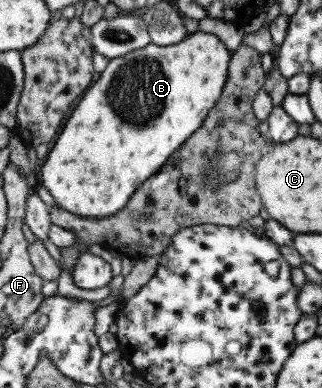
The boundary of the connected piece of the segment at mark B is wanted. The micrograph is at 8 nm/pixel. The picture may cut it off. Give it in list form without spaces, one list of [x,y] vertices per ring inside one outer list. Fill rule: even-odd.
[[[196,30],[178,44],[170,46],[160,46],[150,43],[148,46],[132,51],[126,56],[111,59],[106,70],[99,76],[98,80],[85,92],[77,102],[73,110],[72,117],[65,123],[63,129],[54,140],[55,146],[51,149],[41,170],[40,184],[46,187],[49,194],[54,198],[54,202],[62,206],[72,214],[78,214],[82,217],[108,217],[119,213],[131,201],[132,195],[140,189],[150,178],[158,175],[160,170],[171,160],[174,155],[202,126],[206,118],[215,109],[216,103],[223,96],[223,90],[227,84],[229,69],[234,52],[230,50],[219,35],[208,33],[207,31]]]

